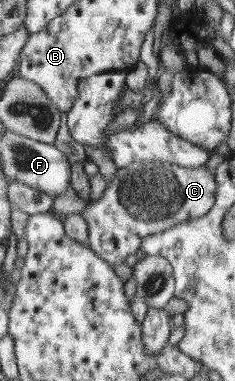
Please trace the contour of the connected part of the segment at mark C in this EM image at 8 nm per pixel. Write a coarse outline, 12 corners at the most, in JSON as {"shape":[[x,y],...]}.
{"shape":[[209,166],[117,168],[87,201],[88,245],[113,266],[147,235],[207,215]]}

